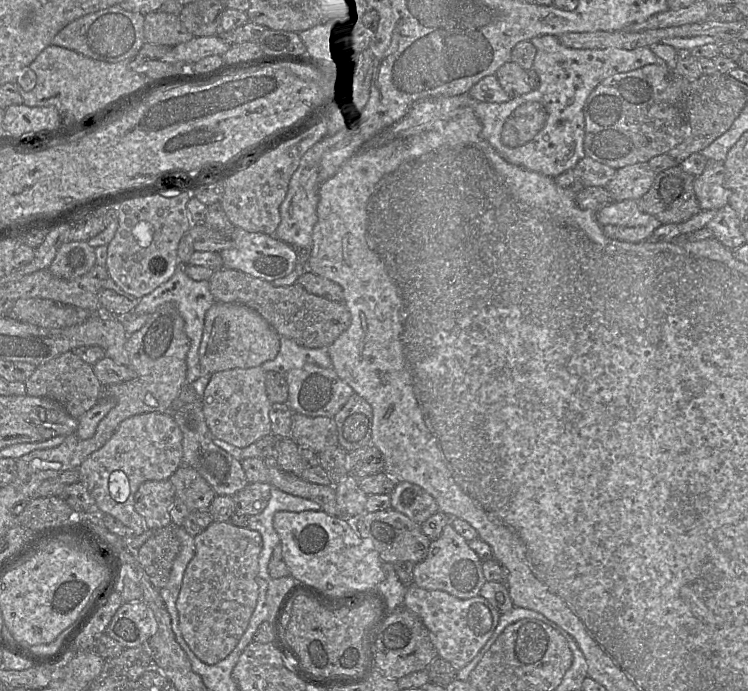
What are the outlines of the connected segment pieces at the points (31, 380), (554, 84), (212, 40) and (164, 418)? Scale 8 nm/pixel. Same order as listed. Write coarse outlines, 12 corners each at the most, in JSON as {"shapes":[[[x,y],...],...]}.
{"shapes":[[[73,351],[39,365],[27,395],[75,419],[102,398],[92,366]],[[530,41],[538,88],[477,101],[505,161],[554,179],[585,157],[583,107],[609,76],[660,61],[646,46]],[[220,36],[194,37],[173,47],[190,66],[229,48]],[[170,413],[123,420],[79,466],[98,509],[133,535],[145,481],[182,465]]]}

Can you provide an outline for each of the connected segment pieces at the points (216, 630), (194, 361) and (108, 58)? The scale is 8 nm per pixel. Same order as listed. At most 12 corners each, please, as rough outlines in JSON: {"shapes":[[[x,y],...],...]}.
{"shapes":[[[215,521],[195,536],[179,628],[213,665],[256,608],[263,542]],[[179,267],[132,312],[151,315],[175,304],[190,347],[185,384],[201,376],[204,318],[215,299],[207,280]],[[114,5],[73,20],[52,44],[109,63],[146,43],[145,15]]]}

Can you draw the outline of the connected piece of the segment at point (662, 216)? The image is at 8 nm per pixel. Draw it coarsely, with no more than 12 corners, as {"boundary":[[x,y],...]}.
{"boundary":[[680,164],[658,173],[638,201],[661,224],[701,211]]}

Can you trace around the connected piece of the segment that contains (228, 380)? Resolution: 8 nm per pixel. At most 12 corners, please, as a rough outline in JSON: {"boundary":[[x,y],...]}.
{"boundary":[[261,366],[214,373],[202,396],[216,439],[271,433]]}

